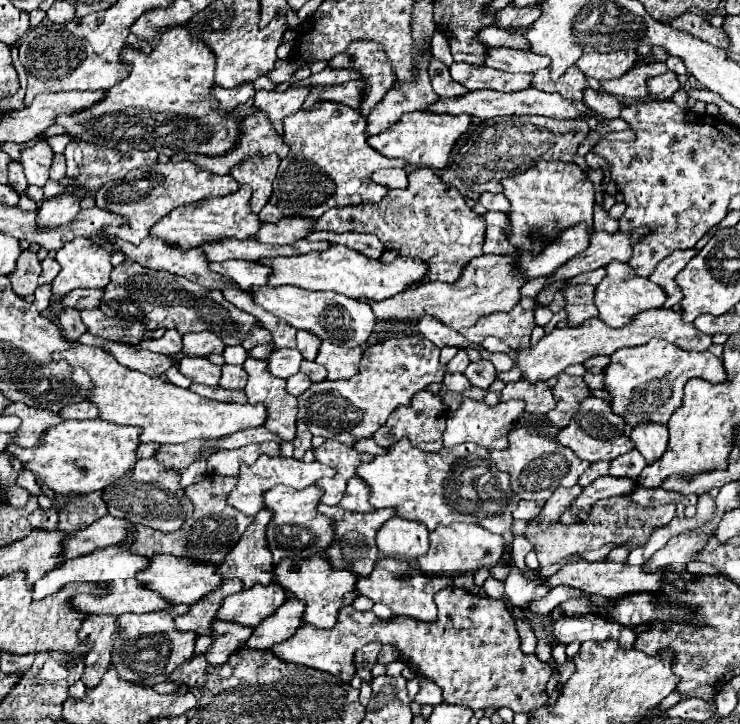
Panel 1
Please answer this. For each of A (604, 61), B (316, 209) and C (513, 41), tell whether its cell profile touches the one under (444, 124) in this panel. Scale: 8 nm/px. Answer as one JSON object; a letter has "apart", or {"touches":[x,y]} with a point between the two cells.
{"A":"apart","B":{"touches":[382,153]},"C":"apart"}

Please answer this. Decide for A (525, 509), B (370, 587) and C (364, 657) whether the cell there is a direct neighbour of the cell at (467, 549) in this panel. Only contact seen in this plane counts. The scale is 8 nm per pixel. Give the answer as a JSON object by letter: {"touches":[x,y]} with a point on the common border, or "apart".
{"A":"apart","B":{"touches":[430,574]},"C":"apart"}

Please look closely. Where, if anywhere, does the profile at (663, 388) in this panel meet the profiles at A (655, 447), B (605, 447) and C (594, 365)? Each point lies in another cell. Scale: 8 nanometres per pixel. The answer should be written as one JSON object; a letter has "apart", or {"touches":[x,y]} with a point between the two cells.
{"A":{"touches":[650,422]},"B":{"touches":[616,413]},"C":{"touches":[607,364]}}

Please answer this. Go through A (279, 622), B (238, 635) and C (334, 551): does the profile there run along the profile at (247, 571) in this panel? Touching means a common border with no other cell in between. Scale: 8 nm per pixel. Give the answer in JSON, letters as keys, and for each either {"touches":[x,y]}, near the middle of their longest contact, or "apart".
{"A":"apart","B":"apart","C":"apart"}

